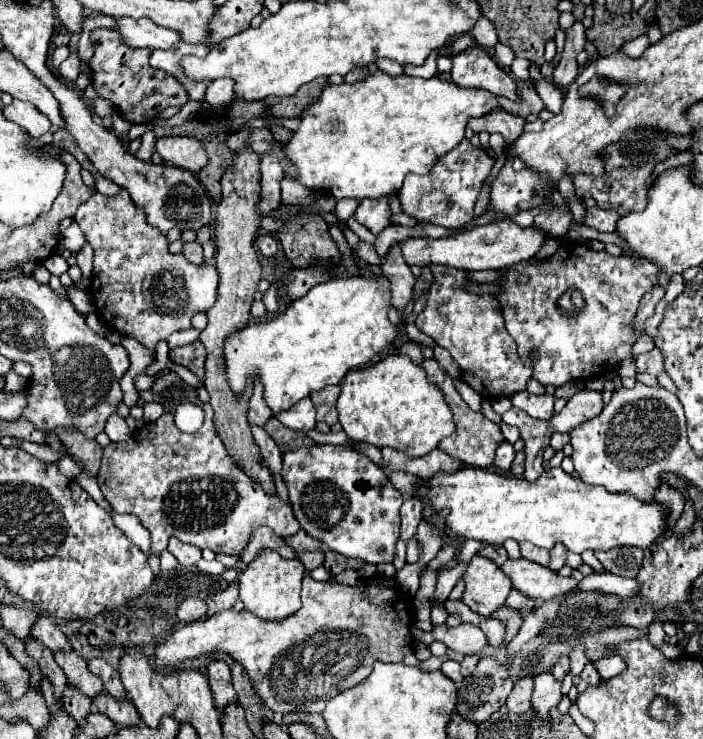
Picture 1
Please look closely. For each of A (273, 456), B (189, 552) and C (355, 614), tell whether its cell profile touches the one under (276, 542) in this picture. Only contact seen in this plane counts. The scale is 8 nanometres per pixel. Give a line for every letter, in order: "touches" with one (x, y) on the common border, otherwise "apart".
A: apart
B: apart
C: apart

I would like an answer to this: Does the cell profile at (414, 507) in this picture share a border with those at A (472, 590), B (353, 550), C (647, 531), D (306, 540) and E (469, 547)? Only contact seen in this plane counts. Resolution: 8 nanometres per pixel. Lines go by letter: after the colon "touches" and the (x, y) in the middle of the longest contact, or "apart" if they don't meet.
A: apart
B: touches (400, 516)
C: touches (418, 500)
D: apart
E: apart

